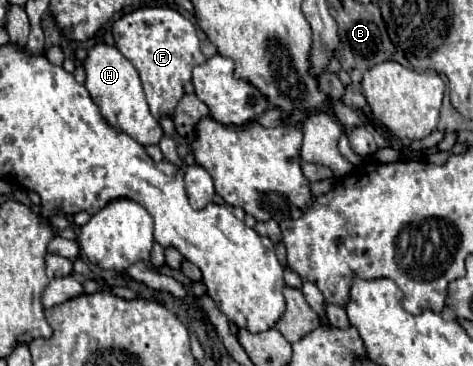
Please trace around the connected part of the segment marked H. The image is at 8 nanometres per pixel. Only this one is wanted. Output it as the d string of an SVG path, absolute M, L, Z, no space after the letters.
M102 43L90 49L84 67L86 67L86 89L92 95L94 103L100 107L100 113L106 119L106 123L116 131L130 135L144 147L158 145L158 141L162 139L162 127L148 109L138 71L132 67L132 63L128 63L128 59L124 59L124 55L116 47Z

